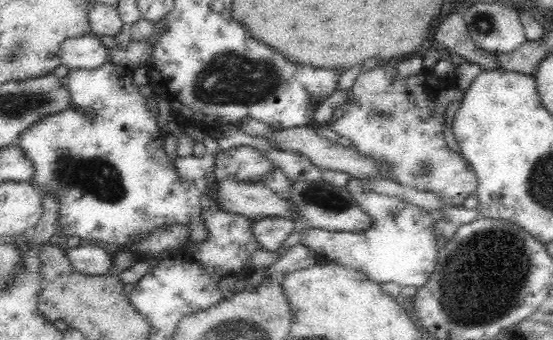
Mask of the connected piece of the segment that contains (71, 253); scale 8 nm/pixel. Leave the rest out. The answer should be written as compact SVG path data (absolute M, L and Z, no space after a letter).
M90 244L67 248L67 258L73 268L86 275L107 274L113 264L112 254L107 252L105 245Z

